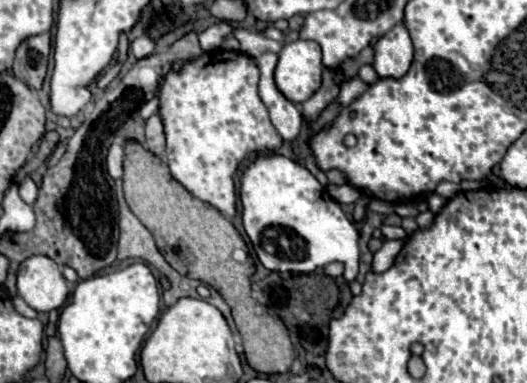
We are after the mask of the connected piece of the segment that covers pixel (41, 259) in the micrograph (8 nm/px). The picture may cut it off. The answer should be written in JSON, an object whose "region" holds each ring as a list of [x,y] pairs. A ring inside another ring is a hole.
{"region":[[[31,256],[19,266],[17,288],[21,298],[37,312],[63,308],[71,292],[61,266],[47,256]]]}

